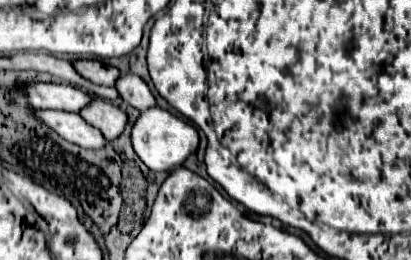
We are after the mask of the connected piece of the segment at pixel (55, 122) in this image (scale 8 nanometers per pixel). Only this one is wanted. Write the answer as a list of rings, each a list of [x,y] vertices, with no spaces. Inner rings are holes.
[[[32,110],[32,116],[58,132],[64,140],[78,144],[82,148],[102,148],[106,144],[104,136],[90,124],[82,120],[76,112],[62,112],[62,110]]]

